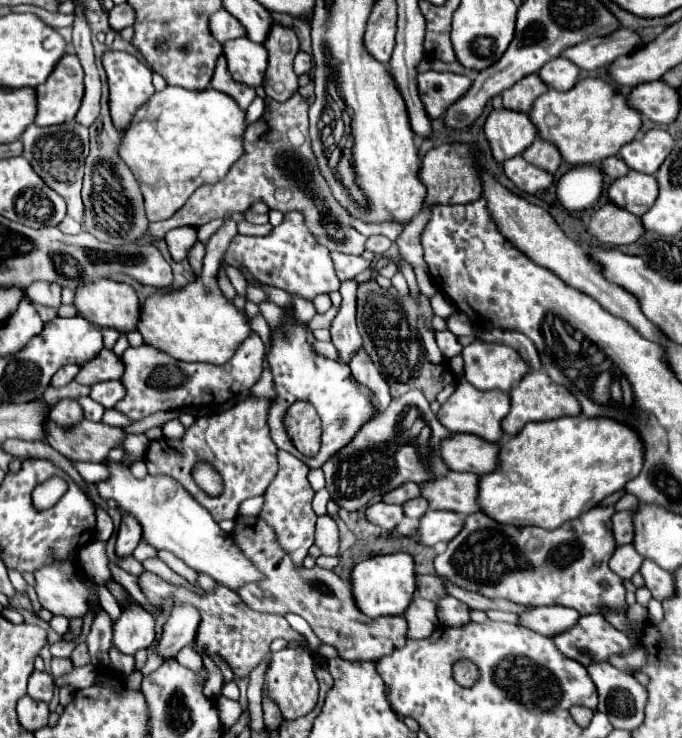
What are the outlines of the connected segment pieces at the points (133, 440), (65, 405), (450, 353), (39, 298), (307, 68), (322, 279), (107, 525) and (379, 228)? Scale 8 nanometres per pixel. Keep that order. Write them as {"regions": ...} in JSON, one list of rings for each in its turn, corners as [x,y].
{"regions":[[[[127,435],[125,443],[123,443],[123,451],[131,459],[143,457],[143,453],[145,453],[147,447],[149,447],[149,439],[145,435]]],[[[61,399],[49,409],[49,419],[63,427],[71,427],[83,419],[83,409],[75,399]]],[[[439,331],[439,333],[437,333],[437,345],[439,345],[439,349],[443,351],[443,355],[445,355],[447,359],[459,355],[461,349],[463,349],[463,347],[459,345],[457,337],[455,337],[451,331]]],[[[37,281],[27,287],[27,299],[33,303],[41,303],[41,305],[57,309],[61,305],[61,285]]],[[[299,51],[295,57],[295,73],[297,75],[305,75],[311,73],[311,55],[305,51]]],[[[289,211],[281,225],[273,227],[273,231],[265,237],[253,237],[253,235],[235,235],[223,253],[221,269],[225,267],[245,269],[253,281],[283,289],[291,295],[299,295],[307,301],[313,301],[321,293],[337,291],[341,281],[337,279],[333,271],[333,261],[329,257],[329,249],[319,245],[317,239],[309,233],[303,213]]],[[[97,507],[97,529],[95,529],[95,539],[99,541],[107,541],[113,533],[113,521],[111,517],[107,515],[105,509]]],[[[357,219],[352,221],[351,226],[366,237],[380,234],[390,240],[396,240],[404,228],[403,224],[397,222],[366,223]]]]}

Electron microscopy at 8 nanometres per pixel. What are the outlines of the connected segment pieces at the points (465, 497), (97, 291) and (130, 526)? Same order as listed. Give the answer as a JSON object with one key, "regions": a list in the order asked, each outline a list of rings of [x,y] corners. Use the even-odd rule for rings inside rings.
{"regions":[[[[449,471],[445,477],[425,481],[421,485],[421,497],[429,501],[429,509],[455,511],[455,513],[477,513],[477,481],[475,473]]],[[[101,279],[89,285],[83,285],[81,289],[75,291],[73,305],[77,309],[77,315],[85,317],[89,323],[99,325],[99,327],[113,327],[121,333],[129,333],[137,329],[139,321],[139,299],[135,295],[135,289],[127,283],[117,283],[111,279]]],[[[123,517],[123,523],[117,533],[117,543],[115,543],[115,555],[117,557],[129,557],[133,549],[137,547],[141,539],[141,525],[133,517]]]]}

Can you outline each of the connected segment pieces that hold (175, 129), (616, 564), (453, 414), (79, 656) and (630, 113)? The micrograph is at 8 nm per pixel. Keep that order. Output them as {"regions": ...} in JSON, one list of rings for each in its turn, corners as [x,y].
{"regions":[[[[165,87],[161,93],[155,93],[145,105],[137,109],[133,121],[123,131],[119,143],[119,157],[131,169],[137,179],[149,221],[169,219],[175,211],[179,211],[185,201],[205,183],[217,183],[225,177],[231,165],[243,155],[243,131],[245,131],[245,113],[237,107],[237,103],[215,89],[205,91],[187,91],[183,87]]],[[[621,545],[615,549],[613,557],[609,559],[609,567],[621,579],[631,579],[639,571],[641,561],[643,561],[643,557],[633,549],[633,545]]],[[[461,379],[457,383],[455,393],[441,405],[437,419],[451,431],[451,433],[473,433],[489,443],[499,443],[505,435],[501,429],[501,421],[509,413],[509,393],[501,391],[479,391],[469,381]]],[[[79,643],[79,645],[73,649],[73,653],[71,653],[71,661],[73,661],[73,665],[81,667],[81,665],[90,663],[90,660],[89,653],[87,653],[87,645],[85,645],[85,643]]],[[[601,77],[581,79],[565,93],[549,89],[533,103],[529,117],[537,125],[539,137],[555,143],[563,159],[571,165],[599,165],[603,159],[617,155],[641,129],[641,113],[631,109],[627,99]]]]}

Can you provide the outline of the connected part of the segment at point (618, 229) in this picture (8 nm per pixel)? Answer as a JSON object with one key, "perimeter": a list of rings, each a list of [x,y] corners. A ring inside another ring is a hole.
{"perimeter":[[[607,203],[591,215],[589,233],[595,235],[603,245],[619,247],[635,243],[645,233],[645,227],[637,215]]]}

